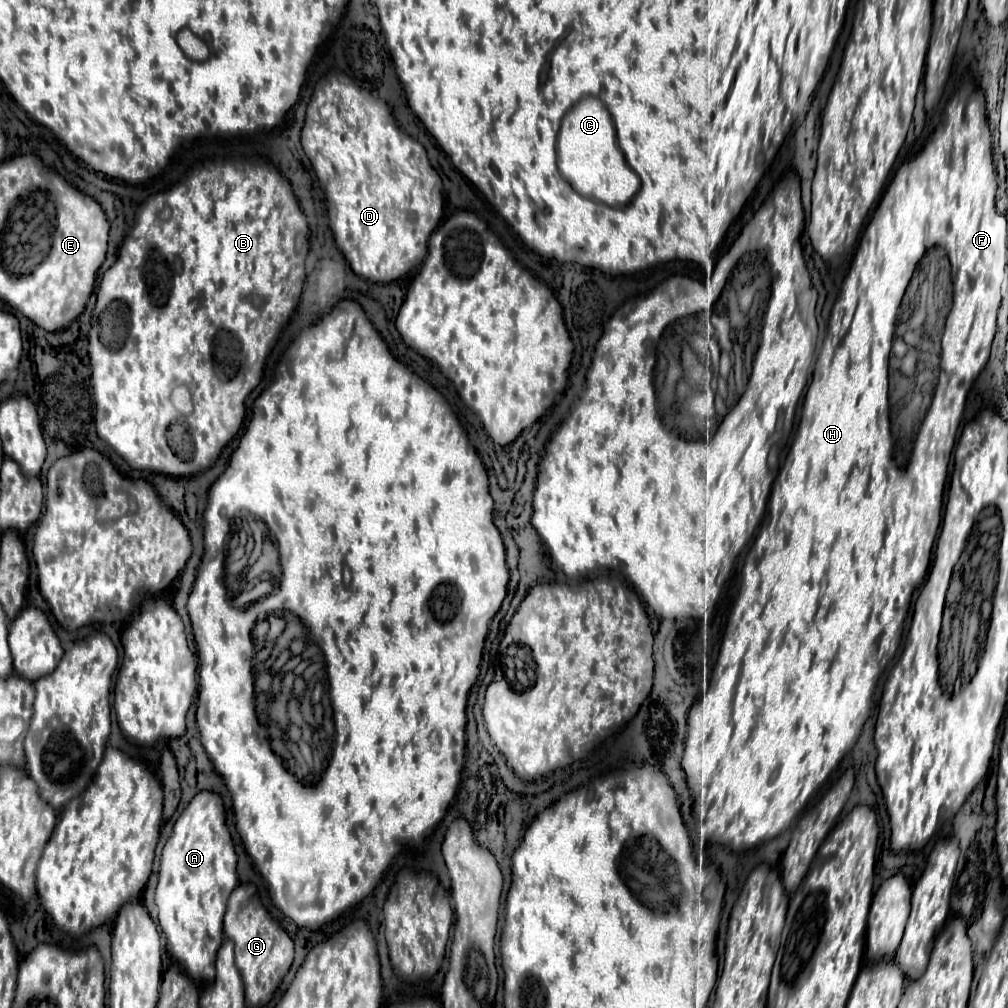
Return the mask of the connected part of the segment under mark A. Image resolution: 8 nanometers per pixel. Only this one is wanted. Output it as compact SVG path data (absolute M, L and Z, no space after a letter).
M202 790L198 792L180 818L172 828L172 836L168 838L158 872L158 886L156 886L156 906L160 926L168 940L168 952L178 962L190 978L196 978L198 984L208 984L214 980L214 958L222 944L222 916L226 910L226 900L234 886L238 884L236 876L236 852L232 844L232 836L226 826L226 810L224 802L216 792Z

